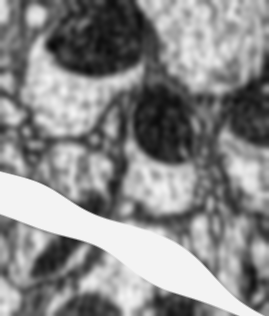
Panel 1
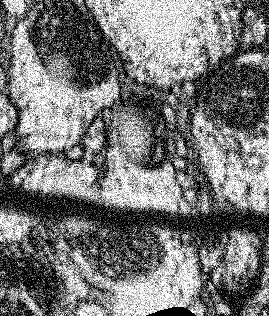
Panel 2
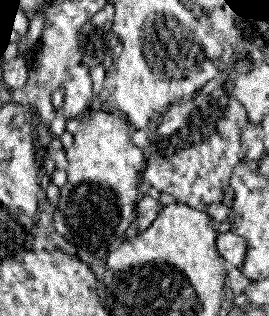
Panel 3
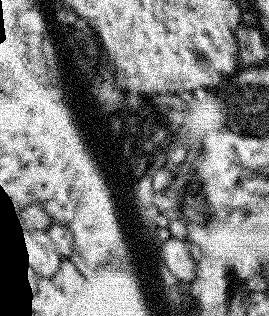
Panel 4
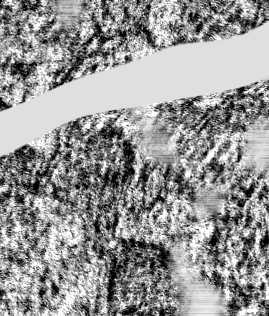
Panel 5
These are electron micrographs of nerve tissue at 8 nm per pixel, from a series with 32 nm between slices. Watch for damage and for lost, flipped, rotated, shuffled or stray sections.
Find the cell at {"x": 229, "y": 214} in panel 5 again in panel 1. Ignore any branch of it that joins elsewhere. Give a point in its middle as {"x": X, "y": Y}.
{"x": 34, "y": 145}

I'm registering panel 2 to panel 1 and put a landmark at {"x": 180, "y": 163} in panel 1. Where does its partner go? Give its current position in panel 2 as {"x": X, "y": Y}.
{"x": 159, "y": 171}

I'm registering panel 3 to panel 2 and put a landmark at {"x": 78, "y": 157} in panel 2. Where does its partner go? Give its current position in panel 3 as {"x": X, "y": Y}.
{"x": 163, "y": 193}

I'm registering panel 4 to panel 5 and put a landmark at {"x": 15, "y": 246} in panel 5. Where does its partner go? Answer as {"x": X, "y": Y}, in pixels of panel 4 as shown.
{"x": 193, "y": 21}

